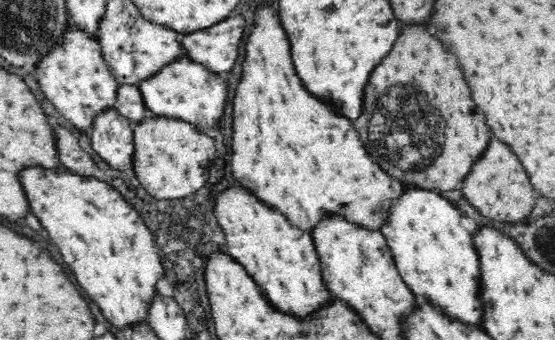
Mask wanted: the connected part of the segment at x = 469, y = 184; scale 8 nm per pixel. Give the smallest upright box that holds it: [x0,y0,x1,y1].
[461,137,539,221]

